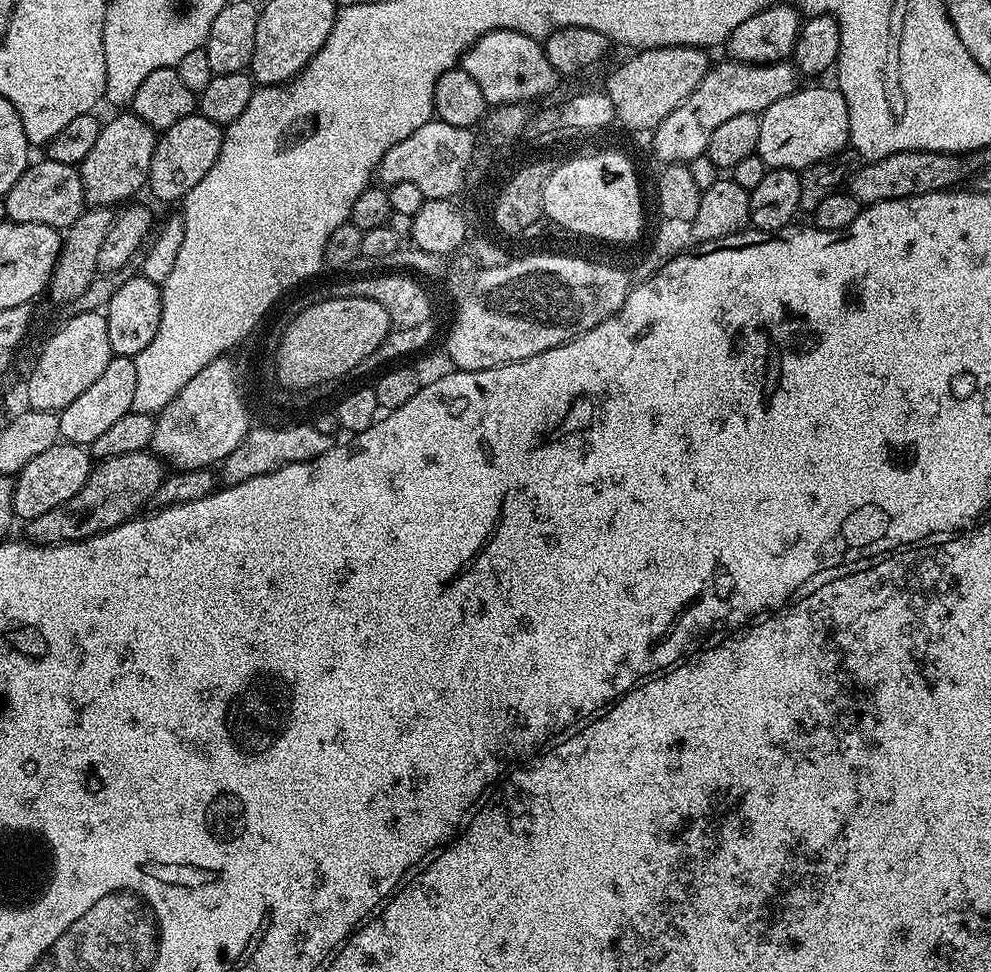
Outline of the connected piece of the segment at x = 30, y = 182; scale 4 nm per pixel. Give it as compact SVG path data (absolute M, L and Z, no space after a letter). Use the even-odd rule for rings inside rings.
M47 158L29 163L28 169L14 182L14 186L3 197L6 202L6 214L13 224L34 222L42 226L67 230L86 210L82 178L79 167Z

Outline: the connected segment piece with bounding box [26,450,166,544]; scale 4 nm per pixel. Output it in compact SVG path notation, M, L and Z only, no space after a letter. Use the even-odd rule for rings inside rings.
M148 450L101 460L93 467L86 486L82 486L70 502L62 502L62 506L50 510L50 514L27 521L27 539L34 544L72 544L116 528L125 520L133 519L141 511L139 508L151 501L165 475L165 461Z

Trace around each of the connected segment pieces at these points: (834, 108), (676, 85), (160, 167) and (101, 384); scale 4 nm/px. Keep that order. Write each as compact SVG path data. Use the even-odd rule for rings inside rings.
M801 86L794 94L778 98L774 106L759 113L758 146L756 155L762 157L769 168L803 170L814 162L829 160L849 147L850 114L846 98L839 87L807 88Z
M690 46L645 48L632 54L625 64L618 65L608 76L606 91L616 111L616 120L632 132L654 130L666 114L678 110L678 106L698 90L710 67L707 55L705 49Z
M193 114L182 118L182 122L174 122L174 126L159 133L154 146L154 159L150 162L147 191L152 191L160 200L183 201L184 196L190 194L202 178L206 178L206 170L214 166L223 141L224 128L205 116Z
M113 355L110 362L106 362L106 370L82 394L82 398L74 398L70 406L59 412L60 434L69 444L90 446L94 438L100 437L113 422L118 422L124 415L132 411L134 389L138 386L138 370L135 359L131 356Z

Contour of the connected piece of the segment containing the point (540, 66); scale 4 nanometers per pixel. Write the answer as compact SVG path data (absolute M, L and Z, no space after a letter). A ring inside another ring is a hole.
M499 28L474 42L462 57L462 67L482 90L482 98L490 106L524 104L536 100L556 88L558 73L546 58L544 45L535 36L527 36L509 28Z

